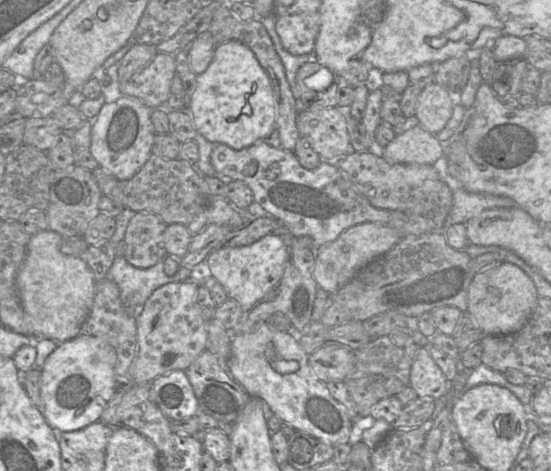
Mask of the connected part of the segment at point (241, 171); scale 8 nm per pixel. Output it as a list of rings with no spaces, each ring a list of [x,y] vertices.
[[[256,141],[240,150],[214,144],[210,162],[218,178],[245,182],[252,190],[254,201],[293,236],[310,236],[315,251],[354,225],[367,222],[387,224],[391,218],[392,211],[372,206],[336,162],[321,161],[316,168],[308,170],[301,166],[294,152],[274,148],[265,141]]]

